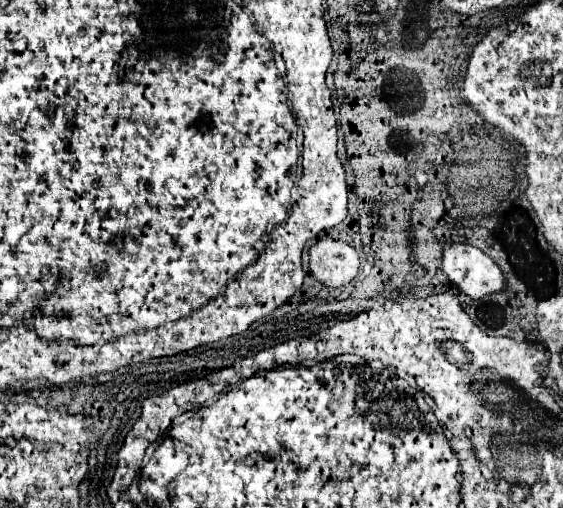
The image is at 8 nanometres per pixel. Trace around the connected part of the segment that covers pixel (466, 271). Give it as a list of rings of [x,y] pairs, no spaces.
[[[453,243],[445,247],[441,269],[449,281],[471,299],[481,299],[489,293],[507,289],[507,279],[501,267],[473,245]]]

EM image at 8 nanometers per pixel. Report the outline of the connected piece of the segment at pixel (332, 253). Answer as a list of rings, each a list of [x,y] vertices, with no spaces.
[[[321,239],[309,249],[311,275],[325,287],[343,287],[355,279],[359,271],[357,251],[335,239]]]

